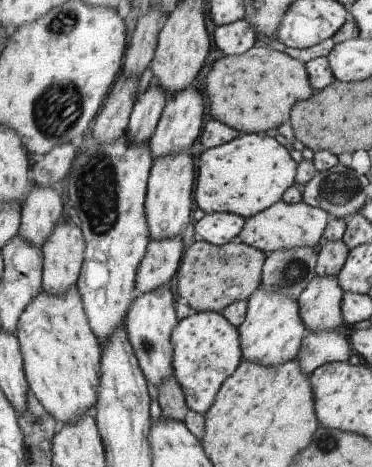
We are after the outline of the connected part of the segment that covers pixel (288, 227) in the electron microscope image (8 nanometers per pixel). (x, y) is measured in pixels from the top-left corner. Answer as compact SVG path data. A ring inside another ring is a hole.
M280 201L273 204L259 215L245 218L245 227L238 235L241 243L261 249L269 254L280 249L295 249L296 247L313 247L325 235L328 213L318 207L311 207L305 202L288 204Z

